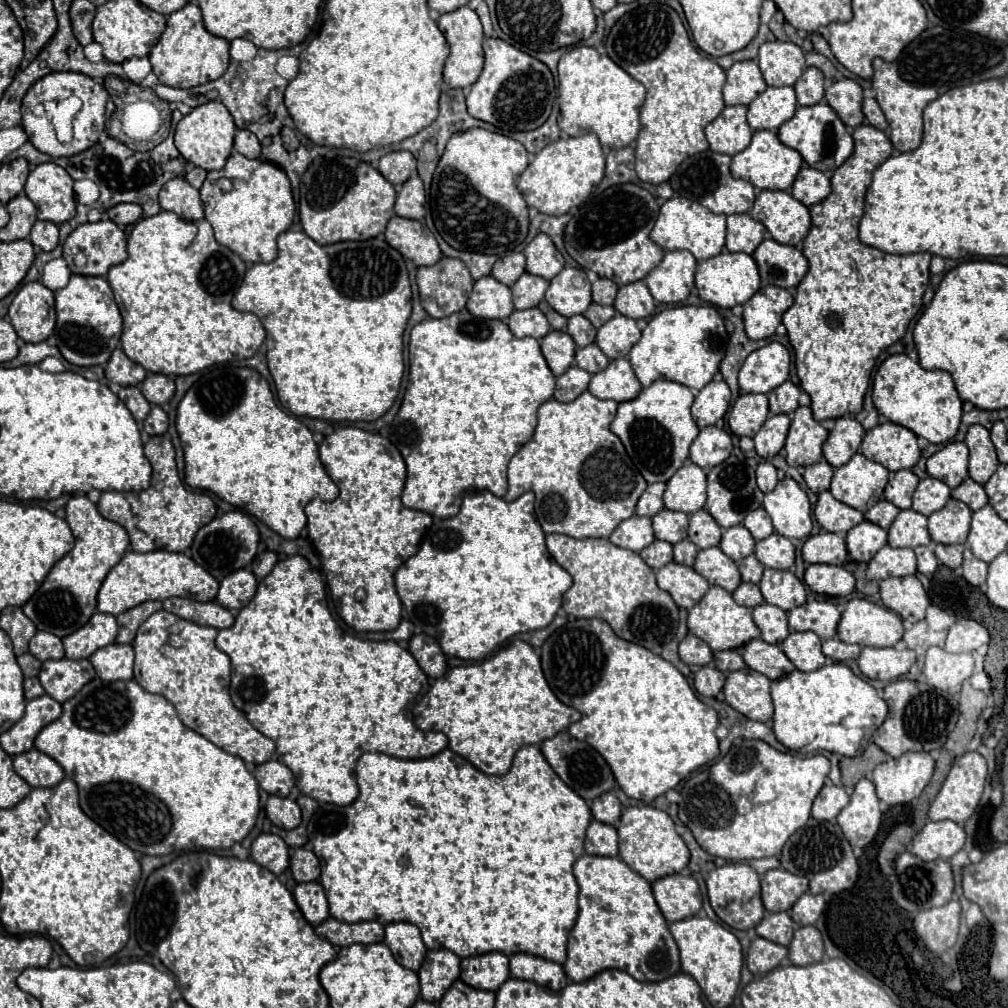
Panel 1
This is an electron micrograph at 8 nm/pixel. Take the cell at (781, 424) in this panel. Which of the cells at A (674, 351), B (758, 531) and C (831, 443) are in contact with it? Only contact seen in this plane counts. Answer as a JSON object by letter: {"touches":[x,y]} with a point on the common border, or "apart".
{"A":"apart","B":"apart","C":"apart"}

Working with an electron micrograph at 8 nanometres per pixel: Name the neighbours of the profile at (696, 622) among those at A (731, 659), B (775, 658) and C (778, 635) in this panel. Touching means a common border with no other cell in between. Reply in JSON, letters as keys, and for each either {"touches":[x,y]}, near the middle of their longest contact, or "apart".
{"A":{"touches":[726,649]},"B":{"touches":[749,641]},"C":{"touches":[755,623]}}

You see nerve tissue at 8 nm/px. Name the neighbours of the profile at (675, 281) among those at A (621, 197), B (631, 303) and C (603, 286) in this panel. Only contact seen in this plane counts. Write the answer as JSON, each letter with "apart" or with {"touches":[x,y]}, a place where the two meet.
{"A":{"touches":[655,265]},"B":{"touches":[649,291]},"C":"apart"}

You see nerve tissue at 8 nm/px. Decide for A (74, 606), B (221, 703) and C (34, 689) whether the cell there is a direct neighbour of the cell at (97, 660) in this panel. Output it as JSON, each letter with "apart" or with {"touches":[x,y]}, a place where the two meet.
{"A":"apart","B":{"touches":[133,660]},"C":"apart"}

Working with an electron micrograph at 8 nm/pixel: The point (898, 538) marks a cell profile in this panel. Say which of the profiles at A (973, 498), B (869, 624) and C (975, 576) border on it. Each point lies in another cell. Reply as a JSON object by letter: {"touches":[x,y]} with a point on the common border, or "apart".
{"A":"apart","B":"apart","C":"apart"}

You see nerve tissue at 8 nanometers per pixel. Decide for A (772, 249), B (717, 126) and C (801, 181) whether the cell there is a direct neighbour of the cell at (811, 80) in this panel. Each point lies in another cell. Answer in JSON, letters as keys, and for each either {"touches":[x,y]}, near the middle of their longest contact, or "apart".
{"A":"apart","B":"apart","C":"apart"}

